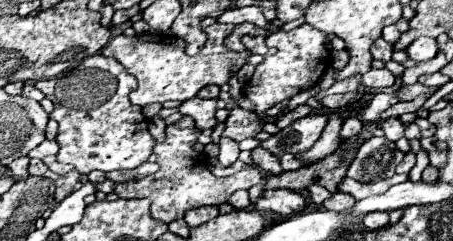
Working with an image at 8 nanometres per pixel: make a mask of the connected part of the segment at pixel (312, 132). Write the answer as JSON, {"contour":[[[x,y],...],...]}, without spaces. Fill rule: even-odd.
{"contour":[[[314,112],[314,114],[308,114],[306,118],[296,120],[294,124],[290,124],[284,130],[280,130],[278,134],[270,136],[260,146],[270,150],[278,158],[282,154],[286,154],[286,152],[296,154],[296,152],[308,150],[320,138],[320,134],[322,134],[326,124],[328,124],[328,114]]]}

